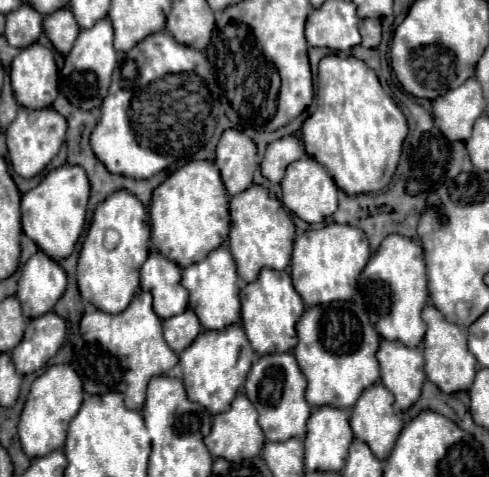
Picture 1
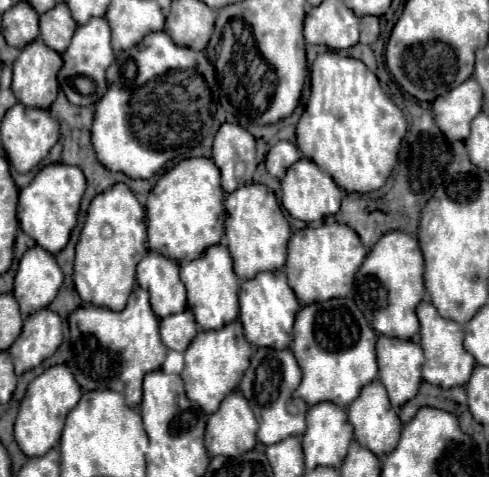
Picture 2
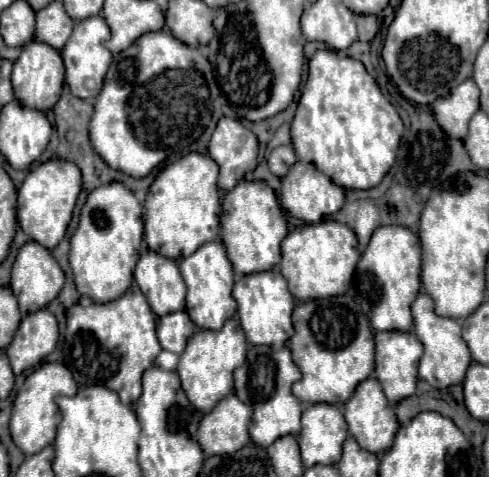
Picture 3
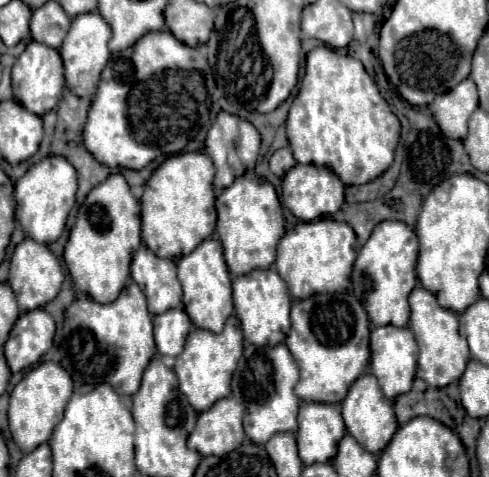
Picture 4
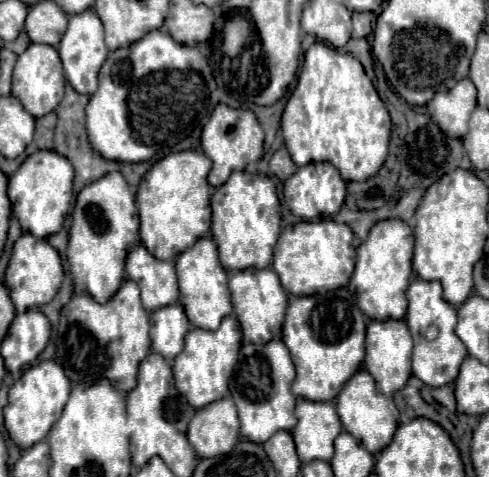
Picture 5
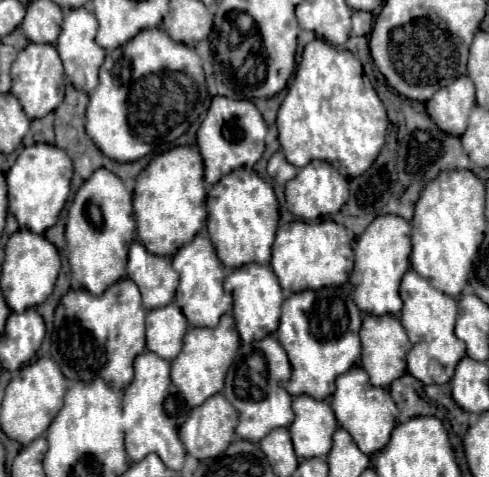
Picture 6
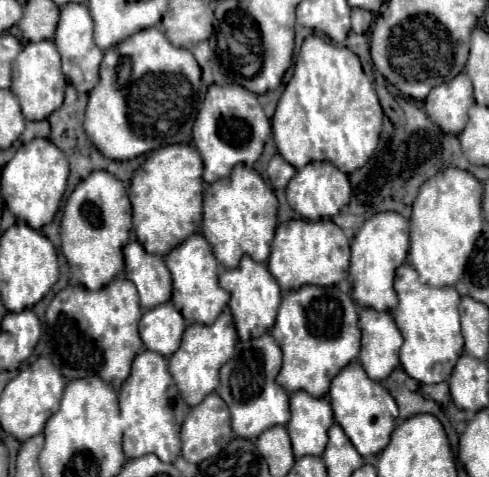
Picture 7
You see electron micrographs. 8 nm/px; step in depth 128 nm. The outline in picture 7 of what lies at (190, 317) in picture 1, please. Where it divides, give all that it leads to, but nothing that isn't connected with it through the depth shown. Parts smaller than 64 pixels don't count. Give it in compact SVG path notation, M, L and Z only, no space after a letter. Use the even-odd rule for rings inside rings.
M172 302L146 310L140 320L140 336L144 346L166 358L172 356L172 352L176 352L176 348L180 346L184 328L186 322L180 312L176 312Z

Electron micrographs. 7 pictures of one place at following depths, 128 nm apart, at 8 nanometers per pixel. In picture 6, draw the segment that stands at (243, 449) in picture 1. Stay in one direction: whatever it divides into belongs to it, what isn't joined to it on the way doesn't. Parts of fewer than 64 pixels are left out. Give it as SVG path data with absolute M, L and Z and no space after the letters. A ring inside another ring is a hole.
M216 394L216 396L210 396L200 408L192 408L190 418L180 428L180 440L190 456L194 456L198 460L216 458L234 440L236 424L238 424L236 408L232 408L232 404L228 404L228 400L222 394Z

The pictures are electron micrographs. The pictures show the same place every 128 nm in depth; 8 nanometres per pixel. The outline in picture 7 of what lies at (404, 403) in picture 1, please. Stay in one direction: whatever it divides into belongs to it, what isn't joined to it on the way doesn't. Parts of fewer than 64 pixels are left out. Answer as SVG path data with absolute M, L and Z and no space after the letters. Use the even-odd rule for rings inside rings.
M372 308L360 310L358 328L362 330L360 364L372 380L386 380L400 364L398 352L404 342L390 312L376 312Z

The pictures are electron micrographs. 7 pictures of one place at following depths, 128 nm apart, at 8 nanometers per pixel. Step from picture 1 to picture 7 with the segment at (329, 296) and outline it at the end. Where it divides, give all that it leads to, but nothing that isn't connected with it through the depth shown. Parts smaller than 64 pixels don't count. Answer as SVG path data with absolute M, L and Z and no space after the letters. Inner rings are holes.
M330 218L326 220L290 220L276 228L272 240L272 252L268 260L268 270L278 280L282 290L296 290L304 284L316 286L336 286L348 276L350 266L350 240Z

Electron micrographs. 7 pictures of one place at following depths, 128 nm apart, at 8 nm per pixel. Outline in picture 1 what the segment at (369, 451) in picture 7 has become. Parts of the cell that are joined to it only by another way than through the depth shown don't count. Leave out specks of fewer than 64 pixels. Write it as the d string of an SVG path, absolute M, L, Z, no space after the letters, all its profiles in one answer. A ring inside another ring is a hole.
M384 384L366 388L352 410L352 430L358 440L364 440L378 460L386 460L404 426L394 408L392 394Z

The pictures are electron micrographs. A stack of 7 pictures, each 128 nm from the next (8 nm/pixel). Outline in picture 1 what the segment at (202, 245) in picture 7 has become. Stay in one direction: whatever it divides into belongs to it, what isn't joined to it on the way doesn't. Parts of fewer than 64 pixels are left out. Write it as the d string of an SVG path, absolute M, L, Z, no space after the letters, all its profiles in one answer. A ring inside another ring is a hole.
M226 246L212 250L202 262L184 268L182 284L190 294L190 308L200 318L204 330L224 330L240 320L240 280L236 274L236 262Z

